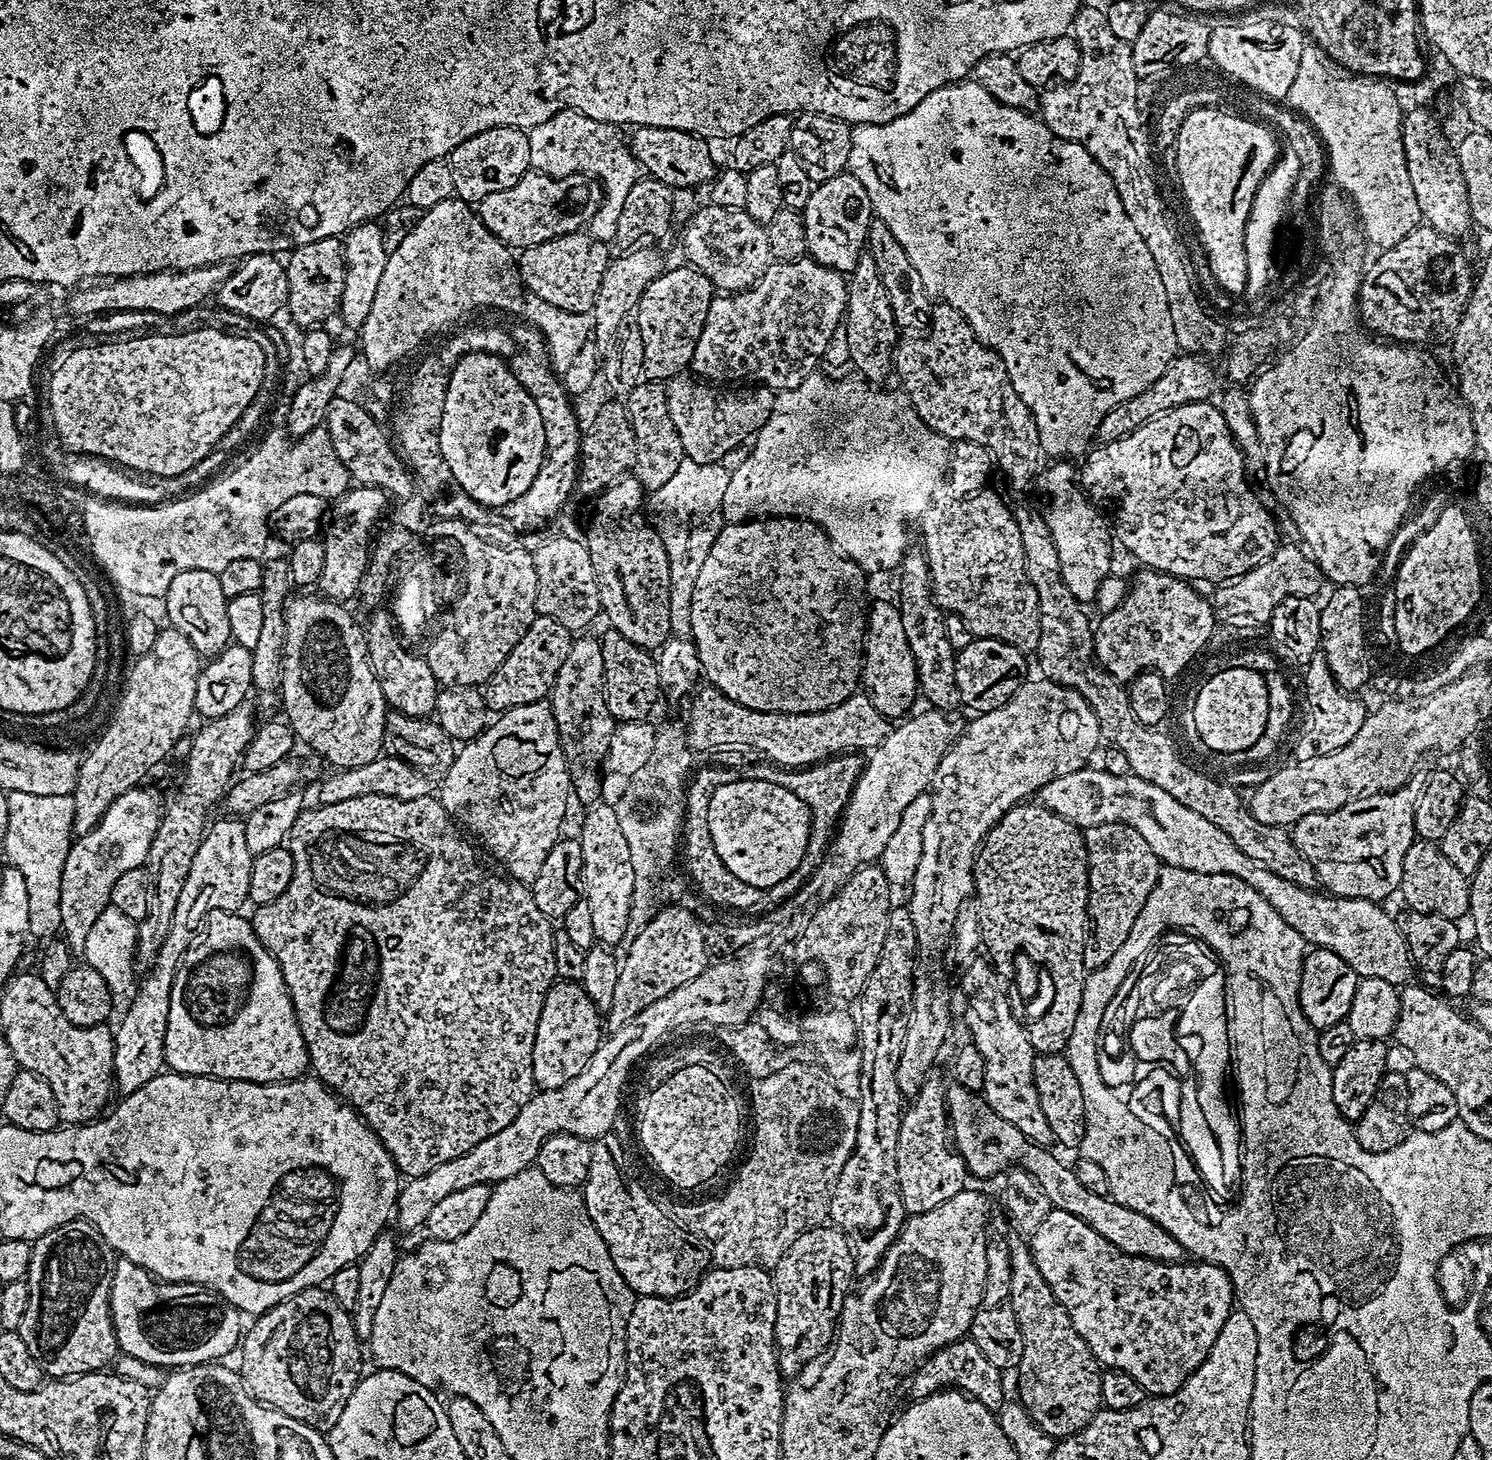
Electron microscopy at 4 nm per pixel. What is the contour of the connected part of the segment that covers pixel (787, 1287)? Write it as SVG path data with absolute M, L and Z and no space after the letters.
M835 1226L808 1229L776 1263L776 1361L781 1377L798 1375L811 1360L819 1361L831 1349L838 1335L840 1312L850 1295L848 1287L856 1275L852 1245Z

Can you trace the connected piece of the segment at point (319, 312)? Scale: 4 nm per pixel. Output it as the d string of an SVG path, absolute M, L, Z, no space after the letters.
M341 237L318 238L314 242L300 244L286 256L286 278L288 279L288 303L286 312L292 315L300 330L323 325L328 315L340 307L340 298L346 280L344 269L344 246Z

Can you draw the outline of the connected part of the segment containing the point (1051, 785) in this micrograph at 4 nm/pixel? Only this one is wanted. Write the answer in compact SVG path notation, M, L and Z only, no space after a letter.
M1103 768L1071 772L1048 782L1032 797L1032 802L1066 818L1077 828L1119 824L1134 829L1150 846L1161 865L1194 870L1195 873L1228 874L1245 882L1262 896L1284 922L1298 932L1307 945L1330 950L1357 974L1357 977L1384 980L1395 988L1407 985L1414 965L1406 950L1399 923L1377 901L1346 899L1330 894L1314 894L1300 888L1293 879L1266 870L1247 858L1218 826L1171 797L1166 790L1137 776L1114 775Z

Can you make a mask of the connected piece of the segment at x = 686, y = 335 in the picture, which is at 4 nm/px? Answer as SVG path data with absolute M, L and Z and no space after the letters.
M683 266L661 272L653 279L638 301L634 319L642 330L644 376L652 382L667 382L681 375L691 365L706 314L714 299L712 283L697 268Z

